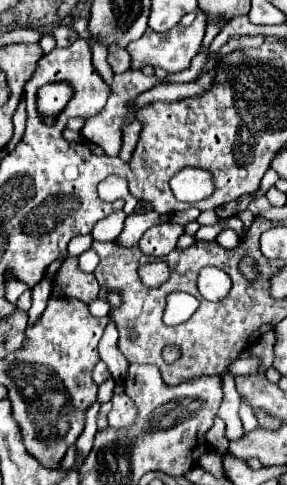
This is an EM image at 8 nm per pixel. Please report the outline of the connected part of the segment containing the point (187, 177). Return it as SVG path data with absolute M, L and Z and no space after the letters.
M186 167L169 182L177 201L195 203L211 197L215 190L212 174L206 169Z

